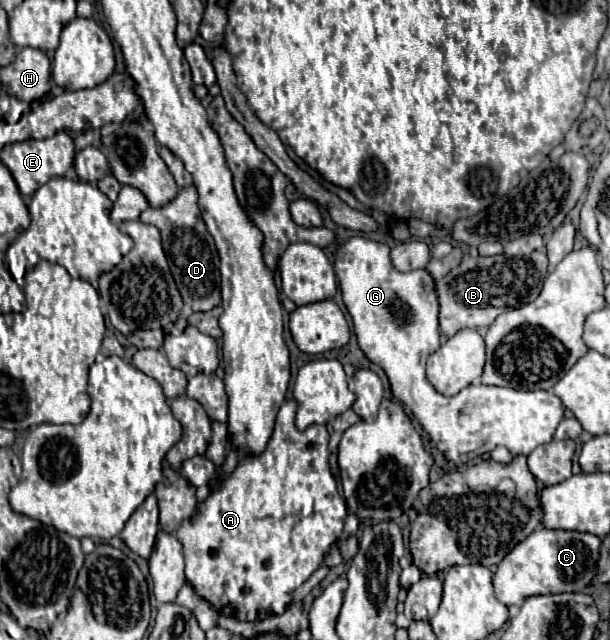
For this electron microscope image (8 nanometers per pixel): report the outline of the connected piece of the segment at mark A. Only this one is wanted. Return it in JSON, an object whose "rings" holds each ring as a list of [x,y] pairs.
{"rings":[[[284,401],[266,449],[258,455],[242,453],[232,475],[218,489],[212,489],[208,499],[198,503],[192,517],[176,531],[184,547],[186,583],[226,617],[262,621],[270,615],[282,615],[292,601],[294,589],[320,567],[328,547],[342,535],[348,509],[330,471],[328,431],[324,425],[298,431],[294,415],[296,401]]]}

